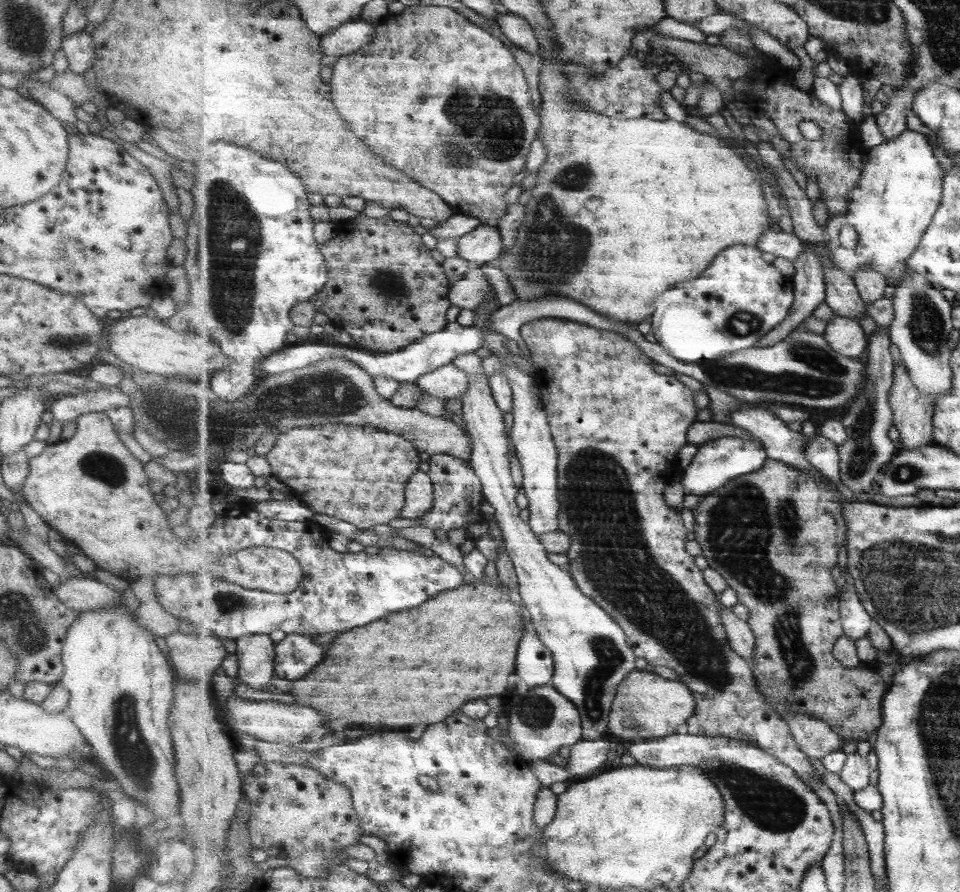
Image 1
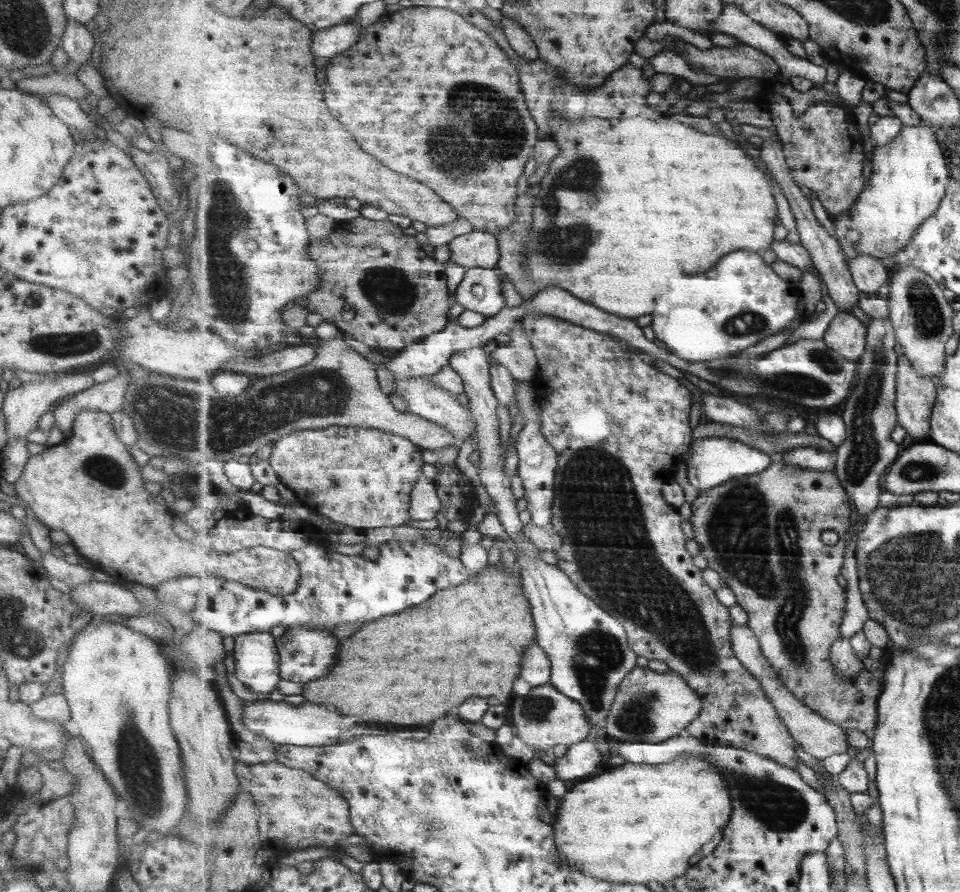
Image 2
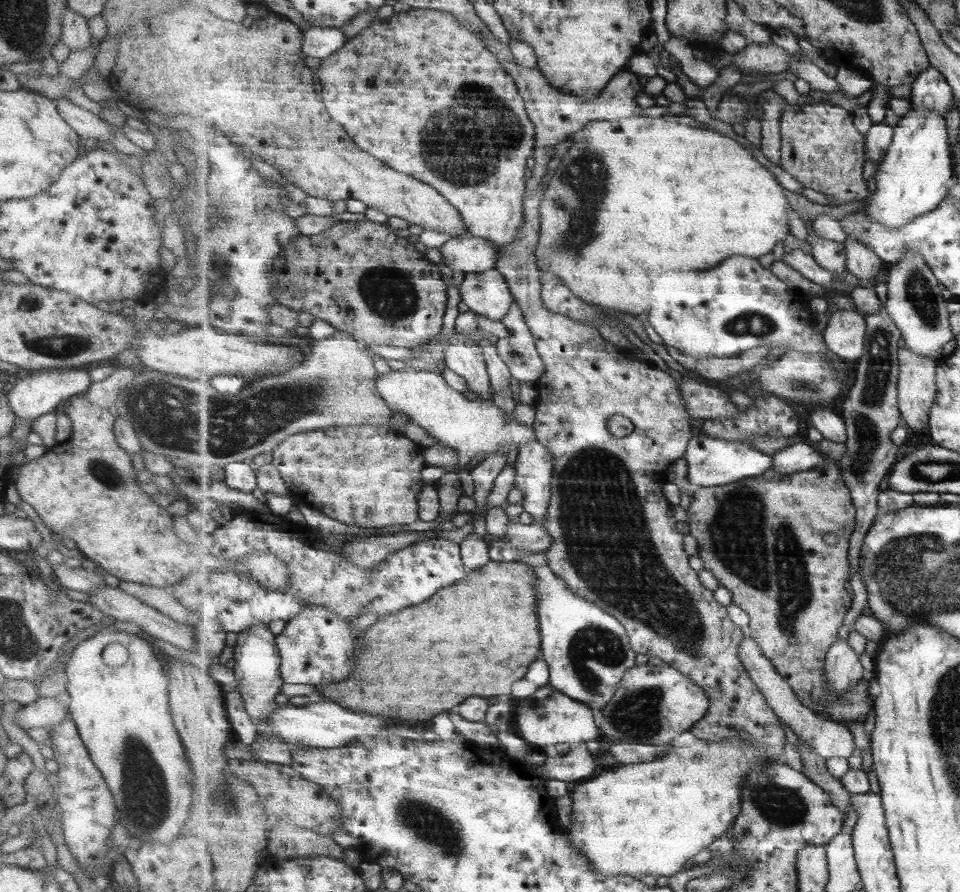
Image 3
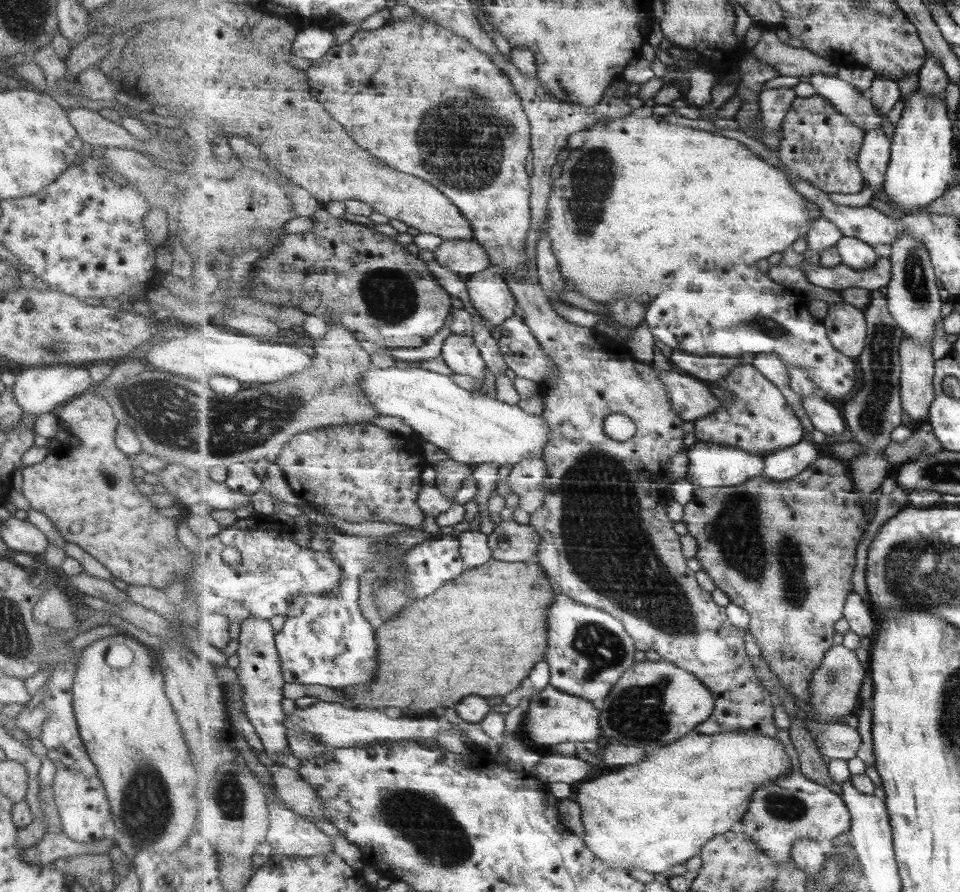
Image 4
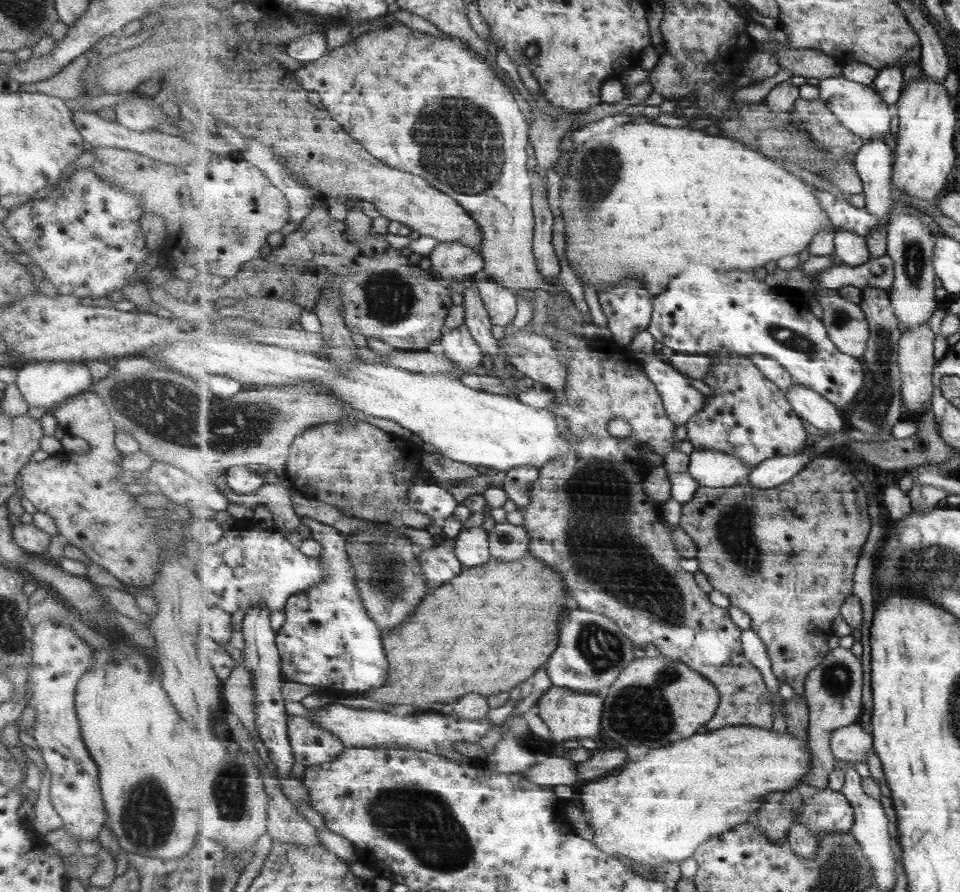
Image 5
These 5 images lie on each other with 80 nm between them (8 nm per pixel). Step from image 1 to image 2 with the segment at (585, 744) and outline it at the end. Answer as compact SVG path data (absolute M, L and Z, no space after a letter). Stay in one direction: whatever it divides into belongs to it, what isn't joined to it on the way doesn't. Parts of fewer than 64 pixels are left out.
M583 740L583 742L569 745L566 754L559 757L553 763L560 780L577 780L577 778L587 778L599 768L601 756L595 741Z

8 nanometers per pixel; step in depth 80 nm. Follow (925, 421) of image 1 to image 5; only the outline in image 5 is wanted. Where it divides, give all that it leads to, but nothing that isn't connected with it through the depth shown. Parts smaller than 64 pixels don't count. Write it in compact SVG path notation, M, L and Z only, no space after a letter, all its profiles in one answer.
M929 323L917 328L908 329L899 345L899 362L902 370L902 395L910 414L924 414L931 408L934 399L934 367L935 332Z

